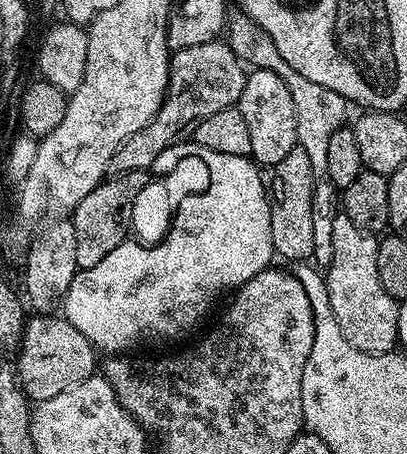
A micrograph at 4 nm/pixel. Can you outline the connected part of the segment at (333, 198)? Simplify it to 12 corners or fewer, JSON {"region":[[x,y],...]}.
{"region":[[284,74],[295,99],[297,144],[311,159],[312,260],[331,263],[339,193],[327,183],[327,139],[337,93]]}

